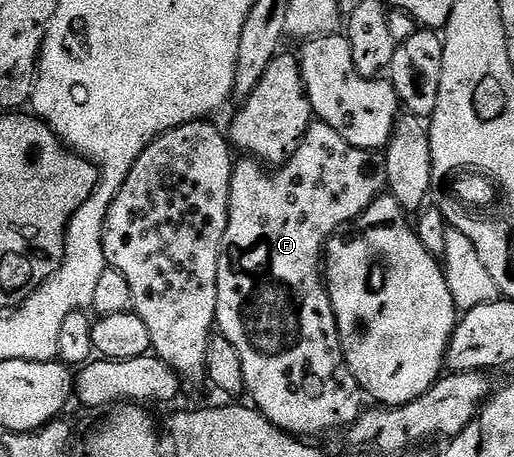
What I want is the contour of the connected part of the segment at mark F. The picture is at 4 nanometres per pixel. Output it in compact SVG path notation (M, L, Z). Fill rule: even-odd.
M314 120L306 131L304 139L297 144L289 160L276 170L267 171L266 166L256 159L241 159L234 164L229 188L229 222L223 235L221 254L219 255L219 279L217 280L217 319L216 328L220 336L228 339L239 354L239 363L243 363L243 379L248 396L253 396L252 404L271 423L275 423L284 433L292 433L298 439L313 439L316 433L329 433L332 429L344 430L353 424L363 412L361 397L363 390L359 382L348 369L341 350L340 335L337 330L335 311L332 310L331 299L328 297L326 281L323 276L323 250L329 238L341 230L350 221L356 220L361 213L371 207L374 200L386 192L385 166L376 152L359 147L351 147L339 131L327 127L327 123Z

